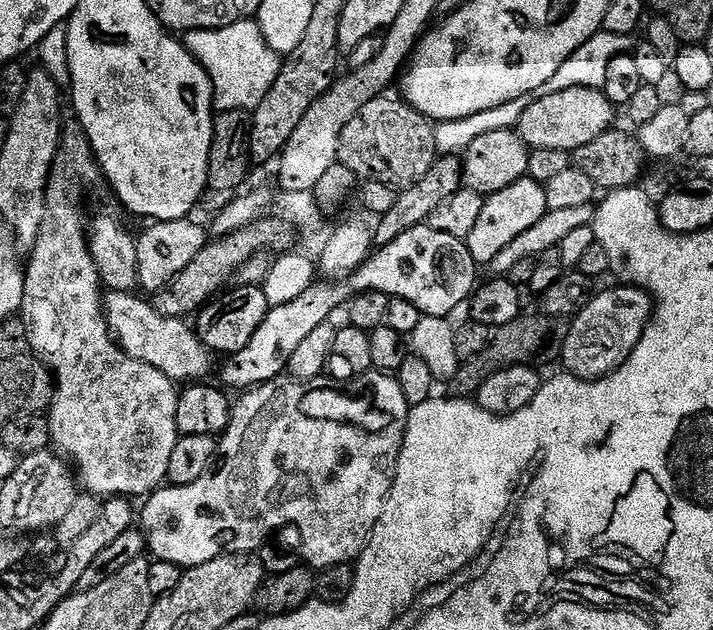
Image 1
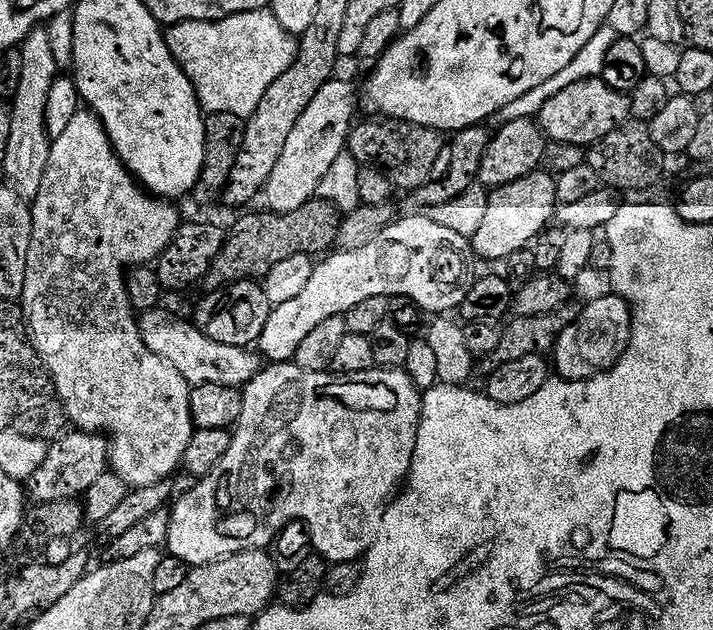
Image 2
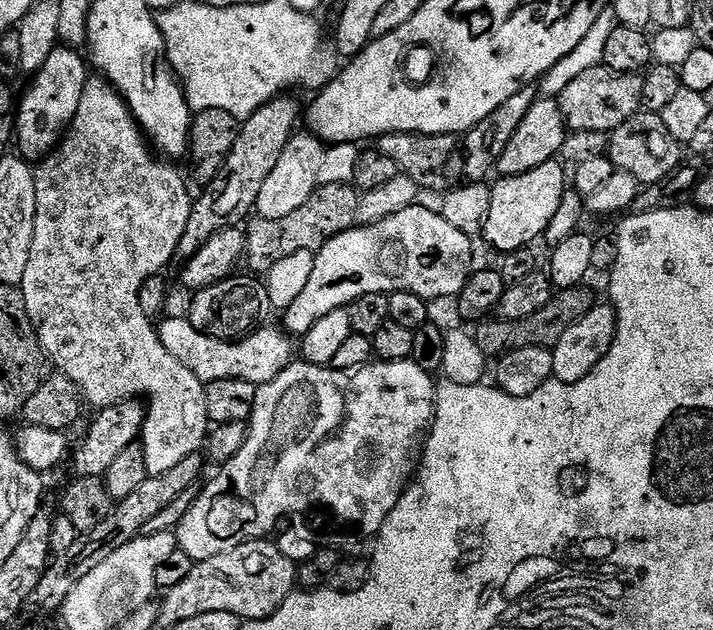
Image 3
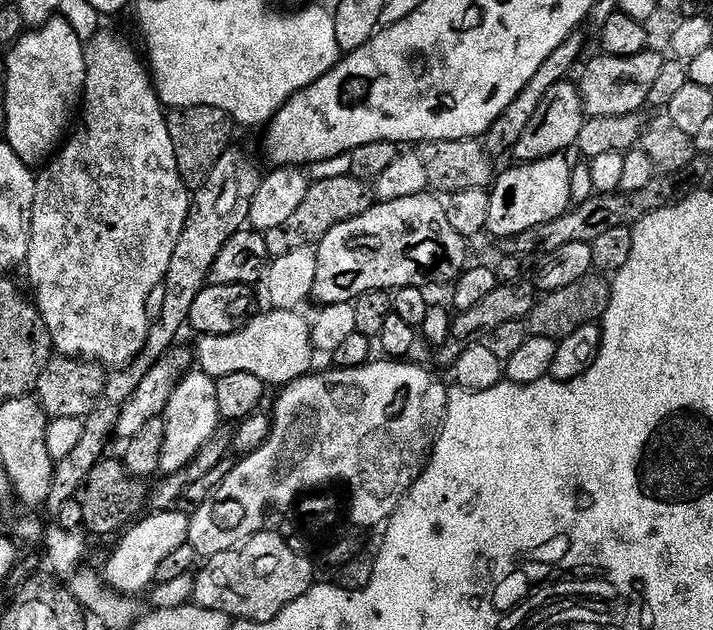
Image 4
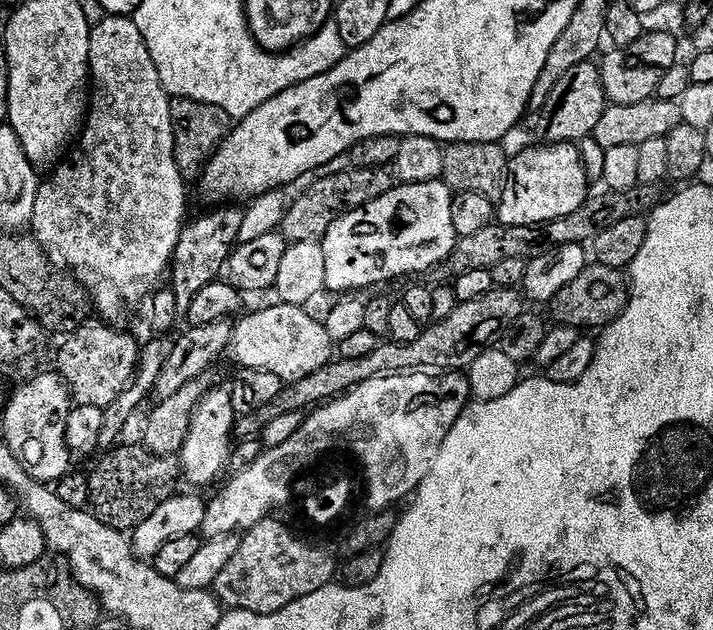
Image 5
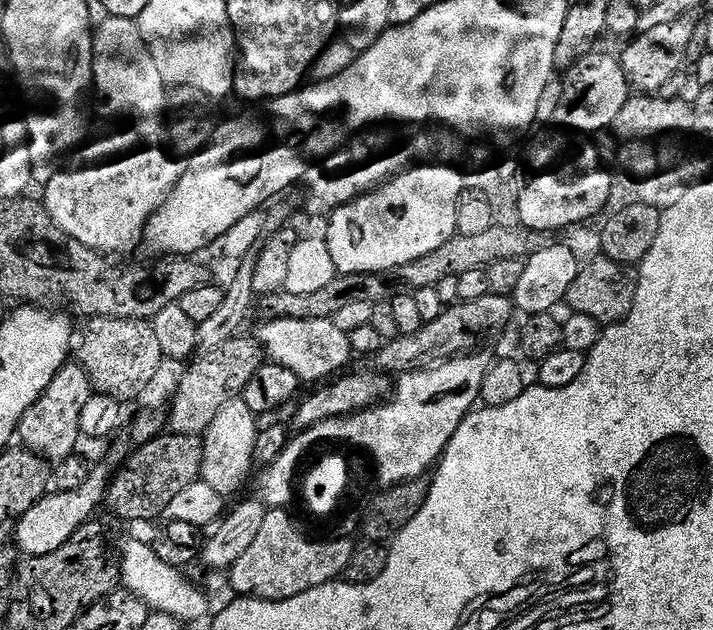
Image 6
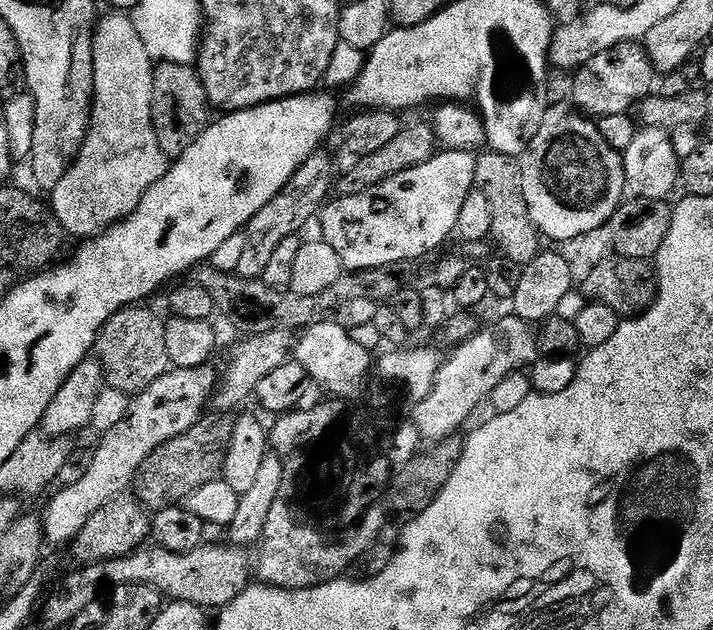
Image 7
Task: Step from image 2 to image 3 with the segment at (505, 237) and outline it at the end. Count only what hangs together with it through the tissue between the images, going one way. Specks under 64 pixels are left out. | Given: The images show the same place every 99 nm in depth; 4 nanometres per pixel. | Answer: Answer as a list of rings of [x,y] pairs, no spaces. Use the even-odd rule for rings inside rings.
[[[555,159],[542,162],[542,166],[534,166],[534,170],[526,170],[526,174],[497,179],[497,184],[491,185],[490,218],[486,218],[482,240],[497,248],[500,254],[527,249],[536,239],[539,241],[562,202],[566,189],[564,169],[565,165]]]

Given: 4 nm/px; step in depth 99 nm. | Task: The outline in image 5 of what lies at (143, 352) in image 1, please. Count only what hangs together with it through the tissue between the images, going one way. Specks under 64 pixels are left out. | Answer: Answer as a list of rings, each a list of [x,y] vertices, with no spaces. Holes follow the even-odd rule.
[[[273,303],[273,308],[241,315],[232,329],[232,341],[226,353],[227,359],[240,364],[241,369],[262,370],[278,377],[285,385],[293,384],[306,374],[314,374],[326,366],[334,356],[334,342],[326,334],[319,319],[311,320],[299,304]]]

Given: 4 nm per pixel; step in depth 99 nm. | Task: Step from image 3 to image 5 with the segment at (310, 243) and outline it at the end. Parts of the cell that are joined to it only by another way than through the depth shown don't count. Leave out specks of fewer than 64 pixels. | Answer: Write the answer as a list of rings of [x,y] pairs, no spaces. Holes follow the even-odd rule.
[[[352,168],[347,171],[336,172],[333,176],[324,176],[321,180],[314,181],[297,200],[293,199],[289,203],[282,225],[282,235],[289,244],[321,243],[338,216],[358,210],[374,202],[374,198],[382,198],[382,194],[394,186],[394,176],[388,168]]]

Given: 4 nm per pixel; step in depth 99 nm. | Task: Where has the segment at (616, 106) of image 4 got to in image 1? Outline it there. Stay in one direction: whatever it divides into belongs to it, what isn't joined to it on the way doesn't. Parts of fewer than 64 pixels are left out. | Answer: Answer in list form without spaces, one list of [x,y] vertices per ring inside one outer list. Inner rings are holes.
[[[567,88],[526,106],[514,130],[531,151],[558,150],[571,154],[606,134],[617,123],[616,114],[617,109],[601,89]]]

